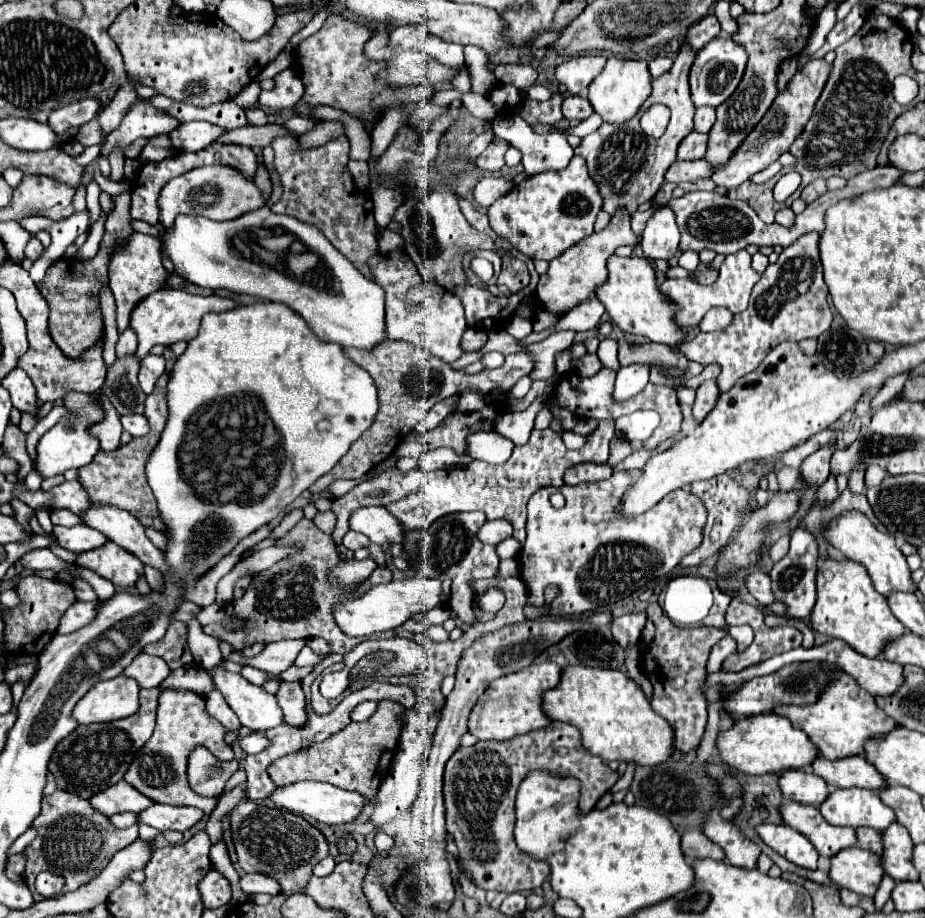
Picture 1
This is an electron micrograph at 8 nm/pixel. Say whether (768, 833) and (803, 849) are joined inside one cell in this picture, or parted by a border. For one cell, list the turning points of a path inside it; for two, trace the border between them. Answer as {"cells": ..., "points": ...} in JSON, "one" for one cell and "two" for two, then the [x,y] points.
{"cells":"one","points":[[768,837]]}

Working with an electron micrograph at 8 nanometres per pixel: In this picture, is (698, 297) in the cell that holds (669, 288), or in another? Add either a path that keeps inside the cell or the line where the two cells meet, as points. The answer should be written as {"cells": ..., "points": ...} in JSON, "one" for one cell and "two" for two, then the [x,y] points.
{"cells":"one","points":[[686,292]]}

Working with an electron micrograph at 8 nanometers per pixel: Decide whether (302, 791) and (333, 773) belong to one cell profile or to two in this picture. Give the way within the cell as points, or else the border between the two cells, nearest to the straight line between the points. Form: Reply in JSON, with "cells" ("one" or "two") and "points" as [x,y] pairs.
{"cells":"two","points":[[276,787],[287,787],[289,784],[300,781],[314,780],[333,784],[333,786],[338,786],[343,790],[358,792],[364,799]]}

